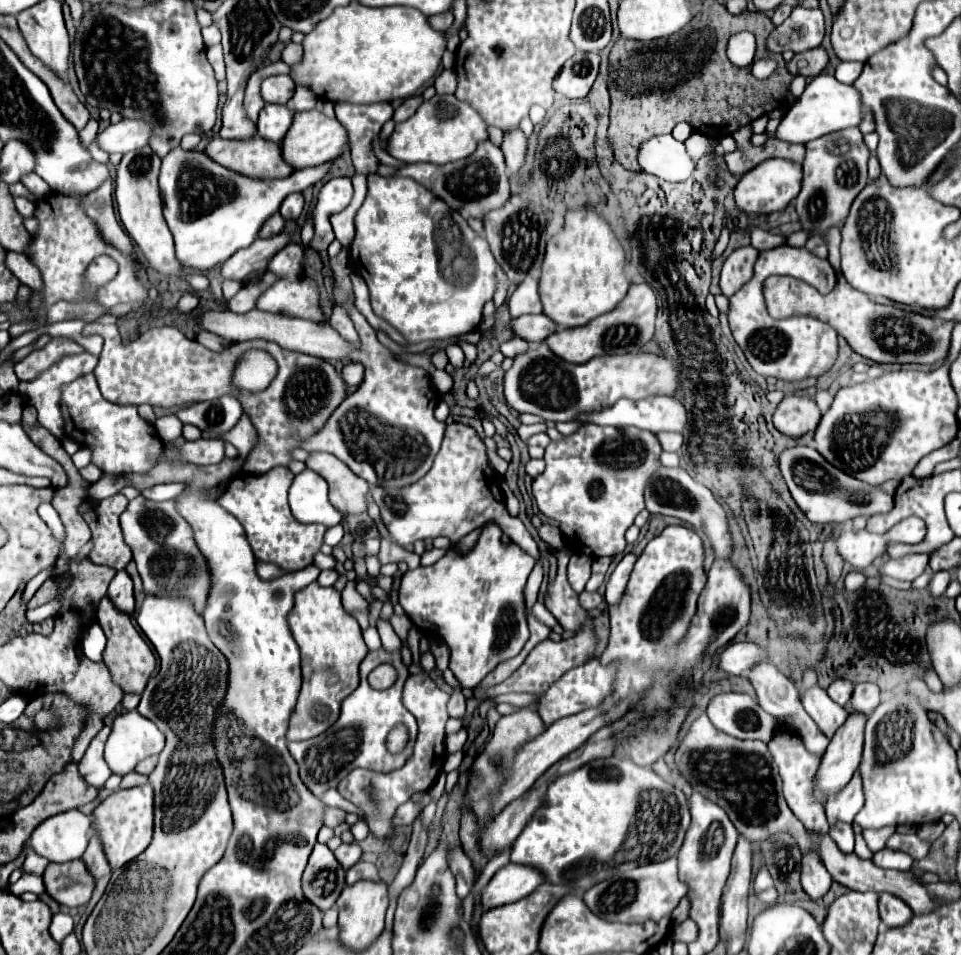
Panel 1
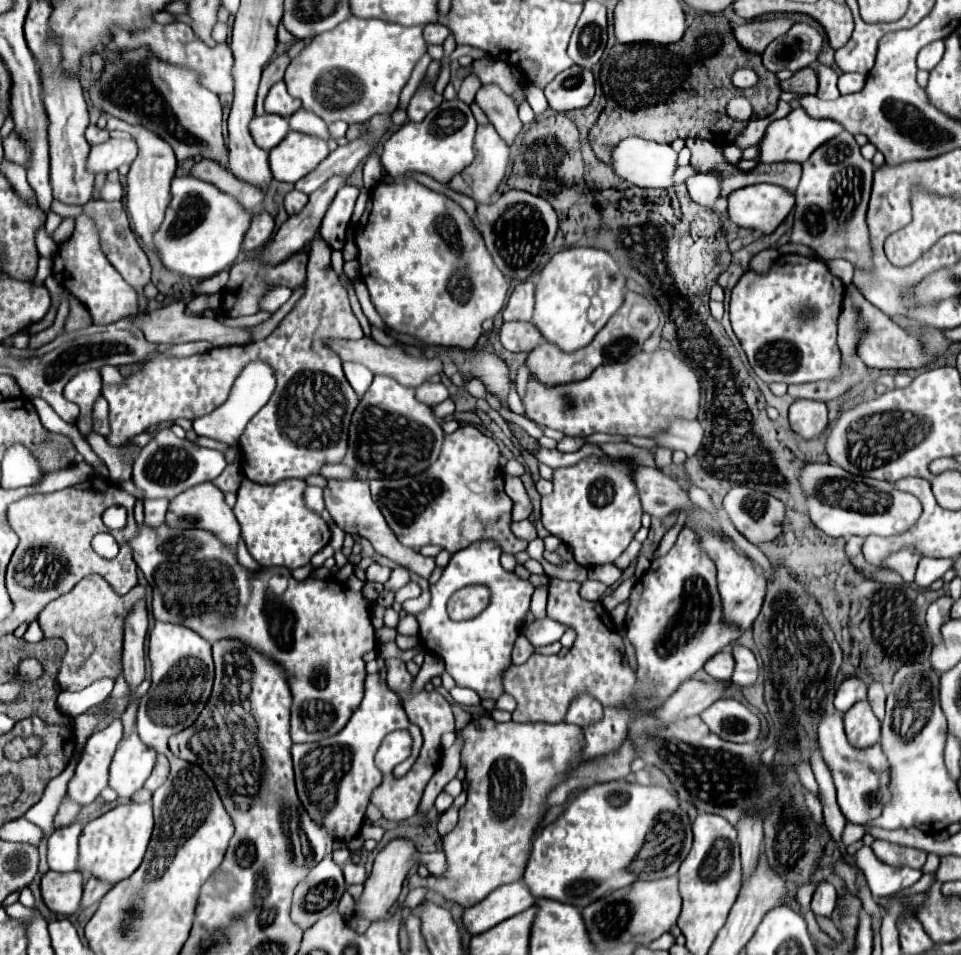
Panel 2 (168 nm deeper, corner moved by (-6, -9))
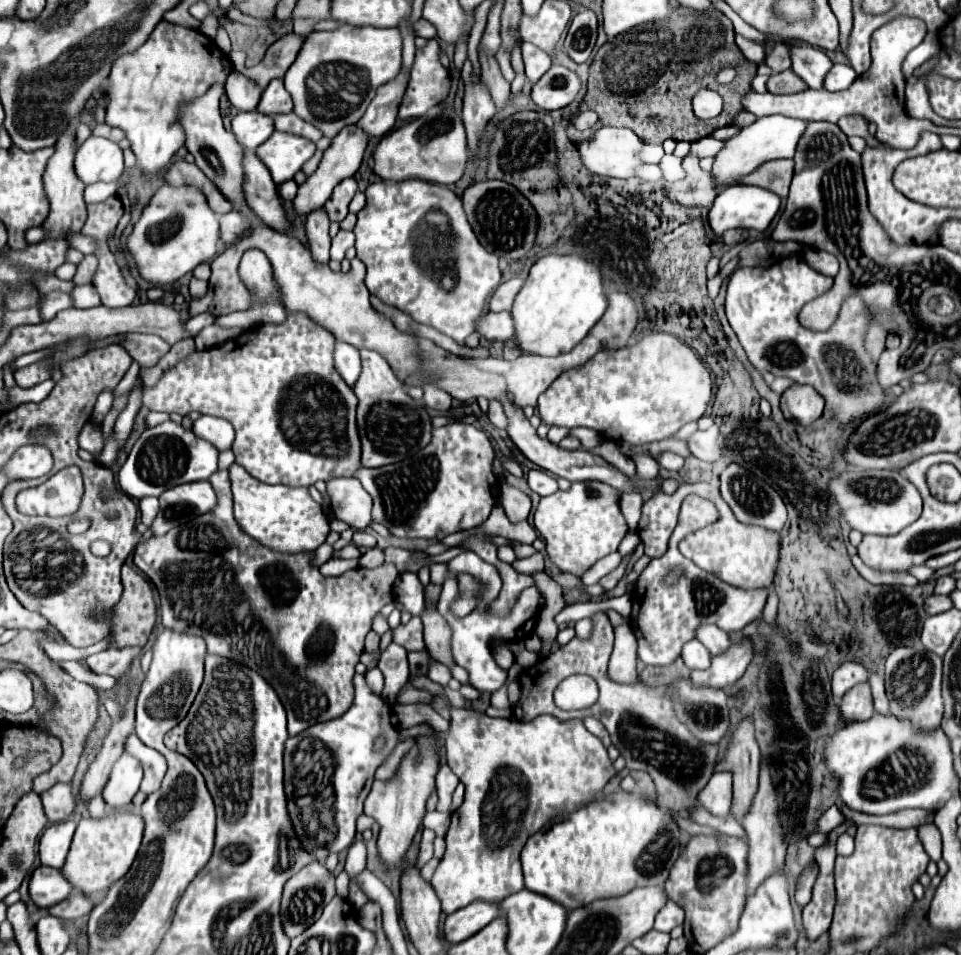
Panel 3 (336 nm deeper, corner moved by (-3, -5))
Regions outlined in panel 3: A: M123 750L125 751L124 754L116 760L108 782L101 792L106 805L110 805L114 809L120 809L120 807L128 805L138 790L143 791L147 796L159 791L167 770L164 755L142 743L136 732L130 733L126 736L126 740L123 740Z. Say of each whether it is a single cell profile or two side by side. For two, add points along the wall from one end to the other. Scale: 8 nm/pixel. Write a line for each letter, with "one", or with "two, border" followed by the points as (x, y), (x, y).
A: two, border (125, 752), (131, 754), (141, 764), (142, 779), (138, 787), (139, 789)

